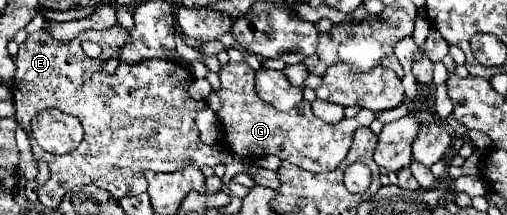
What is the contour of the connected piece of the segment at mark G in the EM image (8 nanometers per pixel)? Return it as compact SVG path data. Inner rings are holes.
M247 62L223 64L219 78L221 88L217 90L217 96L221 98L221 108L217 110L217 120L225 138L229 134L235 136L235 154L243 160L257 160L265 154L273 154L309 172L329 172L347 156L353 130L360 126L369 127L375 119L375 113L362 108L353 118L343 118L339 124L327 124L313 114L309 102L301 102L287 112L275 110L275 106L261 102L255 94L255 70Z

